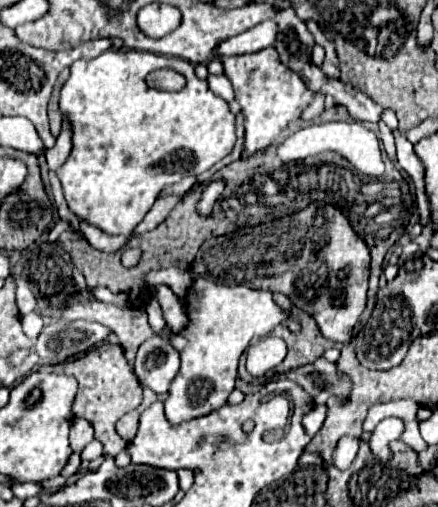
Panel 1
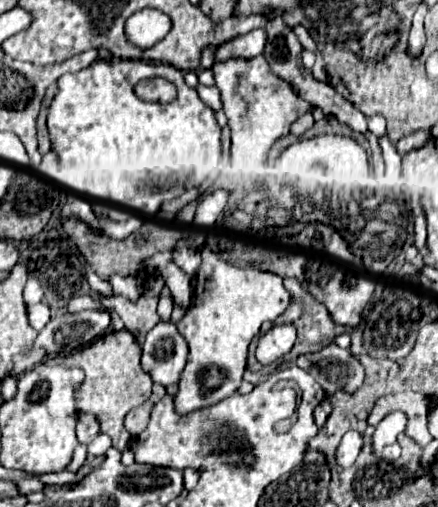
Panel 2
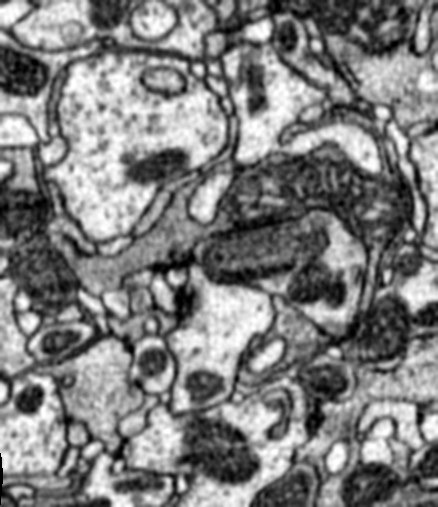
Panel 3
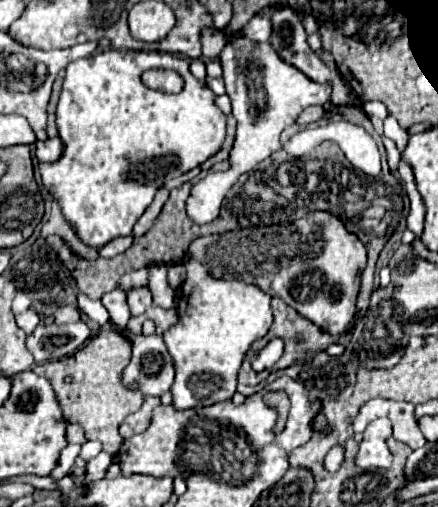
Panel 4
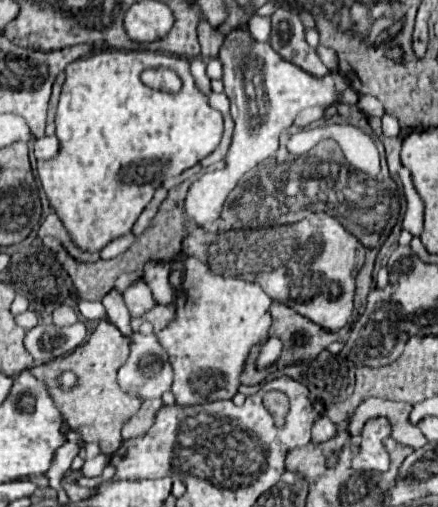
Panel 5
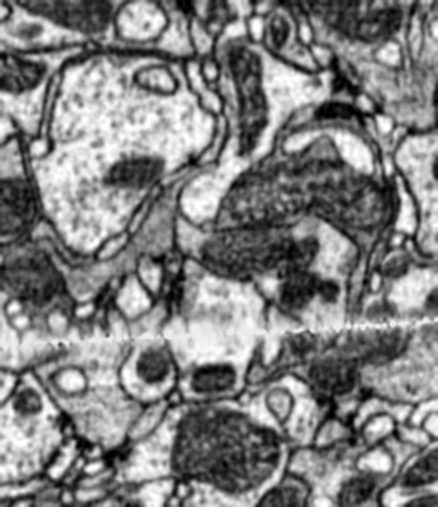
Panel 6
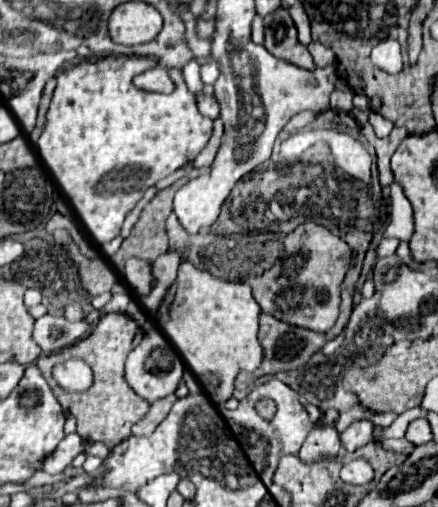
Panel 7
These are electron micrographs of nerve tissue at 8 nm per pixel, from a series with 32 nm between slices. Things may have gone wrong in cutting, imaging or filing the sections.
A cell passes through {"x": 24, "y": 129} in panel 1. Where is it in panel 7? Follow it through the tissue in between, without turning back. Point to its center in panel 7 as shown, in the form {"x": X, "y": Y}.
{"x": 0, "y": 126}

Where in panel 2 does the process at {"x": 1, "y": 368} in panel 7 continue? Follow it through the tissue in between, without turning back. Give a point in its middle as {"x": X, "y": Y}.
{"x": 8, "y": 387}

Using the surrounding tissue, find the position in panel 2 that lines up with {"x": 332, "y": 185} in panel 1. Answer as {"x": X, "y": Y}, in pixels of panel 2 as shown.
{"x": 332, "y": 200}

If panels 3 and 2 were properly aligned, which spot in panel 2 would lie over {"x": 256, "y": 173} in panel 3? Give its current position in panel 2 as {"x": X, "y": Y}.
{"x": 256, "y": 185}

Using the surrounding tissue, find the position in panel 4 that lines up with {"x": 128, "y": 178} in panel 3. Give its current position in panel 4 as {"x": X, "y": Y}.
{"x": 128, "y": 178}

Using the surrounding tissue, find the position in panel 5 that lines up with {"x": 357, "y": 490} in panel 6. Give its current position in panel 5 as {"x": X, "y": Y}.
{"x": 352, "y": 491}

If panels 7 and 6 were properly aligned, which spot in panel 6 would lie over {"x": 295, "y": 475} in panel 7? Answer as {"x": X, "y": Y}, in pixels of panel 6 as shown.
{"x": 308, "y": 469}

